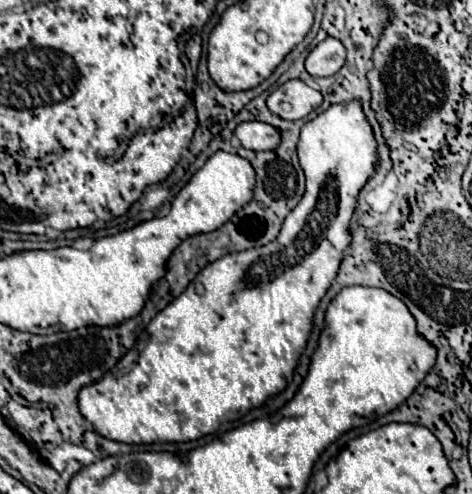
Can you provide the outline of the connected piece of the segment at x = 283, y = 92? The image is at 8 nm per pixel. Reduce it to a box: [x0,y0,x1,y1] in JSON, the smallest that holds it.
[267,80,323,120]

